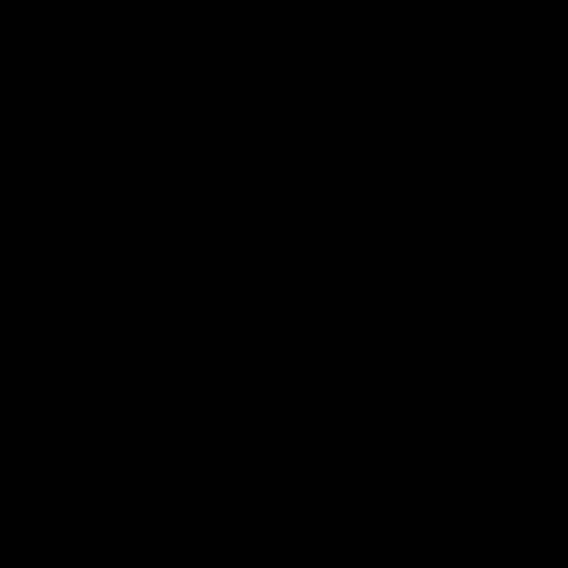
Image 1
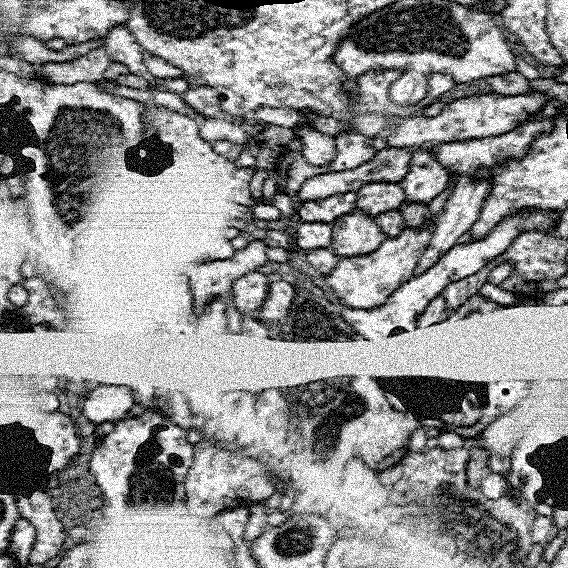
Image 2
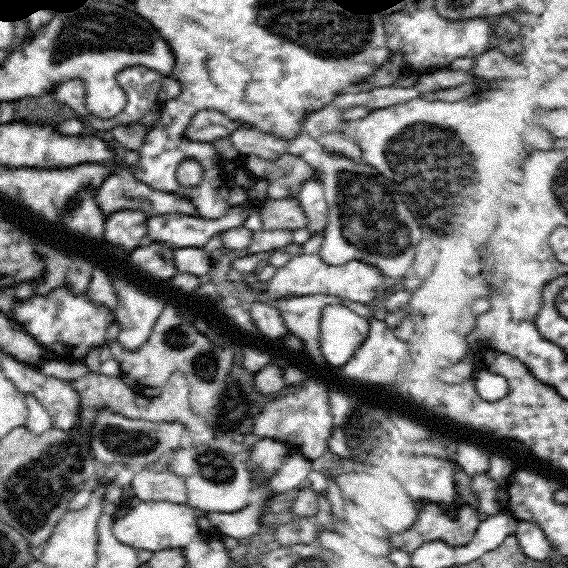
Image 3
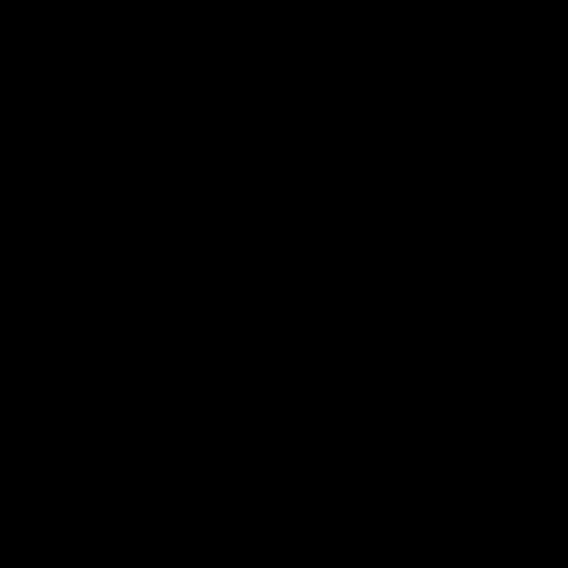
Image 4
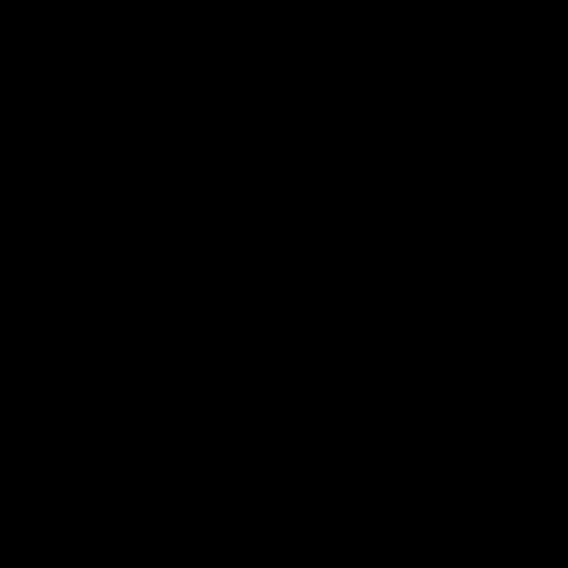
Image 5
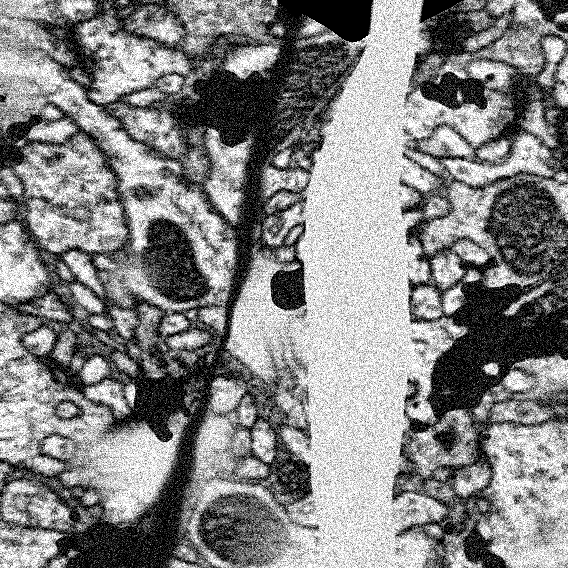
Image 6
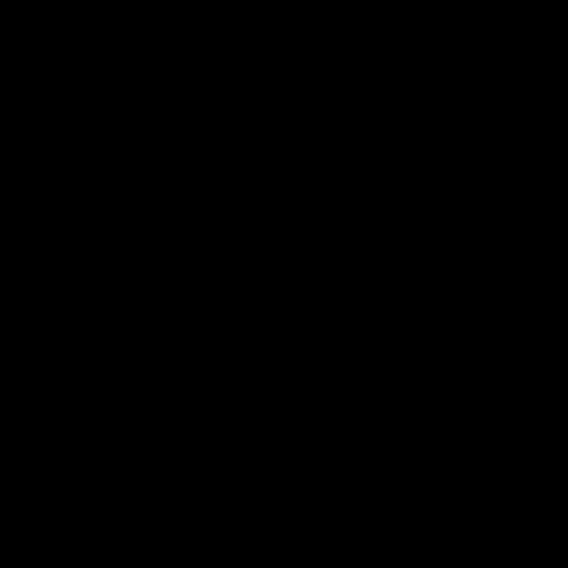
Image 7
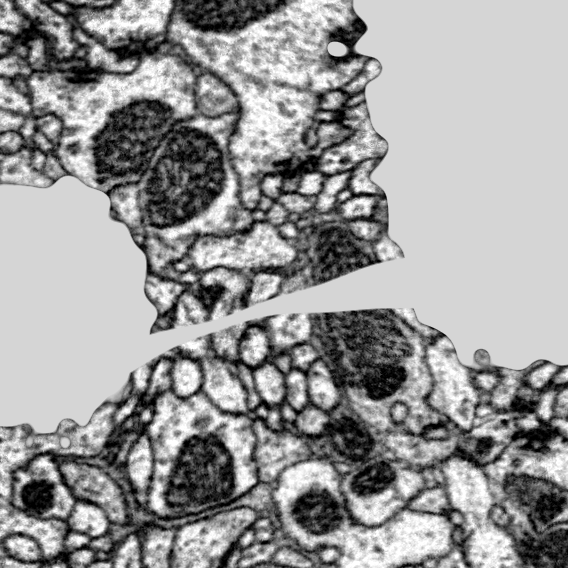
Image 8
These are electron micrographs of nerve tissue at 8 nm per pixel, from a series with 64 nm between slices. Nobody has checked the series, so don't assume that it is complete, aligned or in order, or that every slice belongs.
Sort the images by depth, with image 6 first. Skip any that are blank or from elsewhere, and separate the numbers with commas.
6, 8, 3, 2

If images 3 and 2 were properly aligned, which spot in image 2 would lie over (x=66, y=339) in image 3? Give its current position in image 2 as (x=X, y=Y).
(x=468, y=414)

